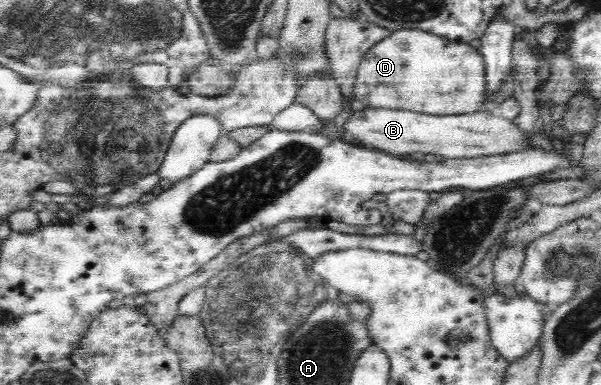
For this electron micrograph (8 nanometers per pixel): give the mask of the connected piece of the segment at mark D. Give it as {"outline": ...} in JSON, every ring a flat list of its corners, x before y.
{"outline":[[419,29,394,30,373,43,359,66,353,92,366,109,407,110,434,116,477,113,490,98,485,59,479,48]]}

